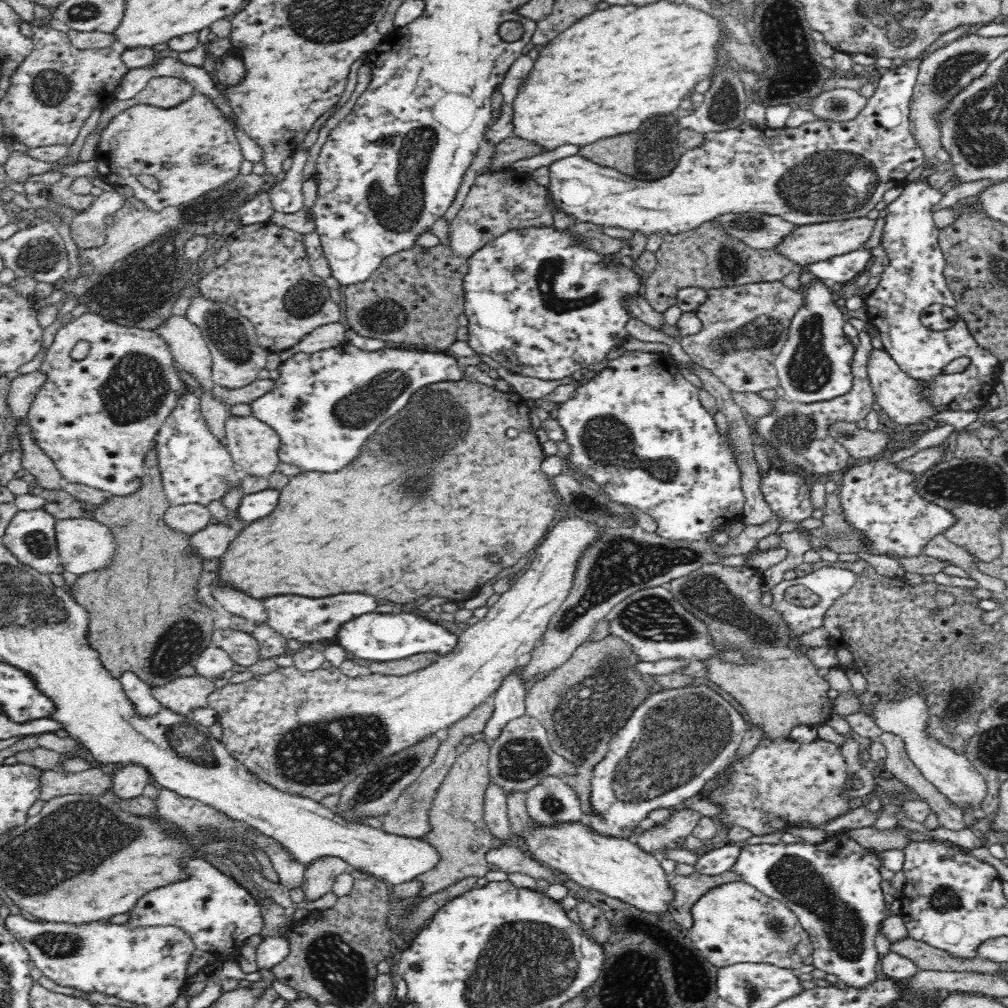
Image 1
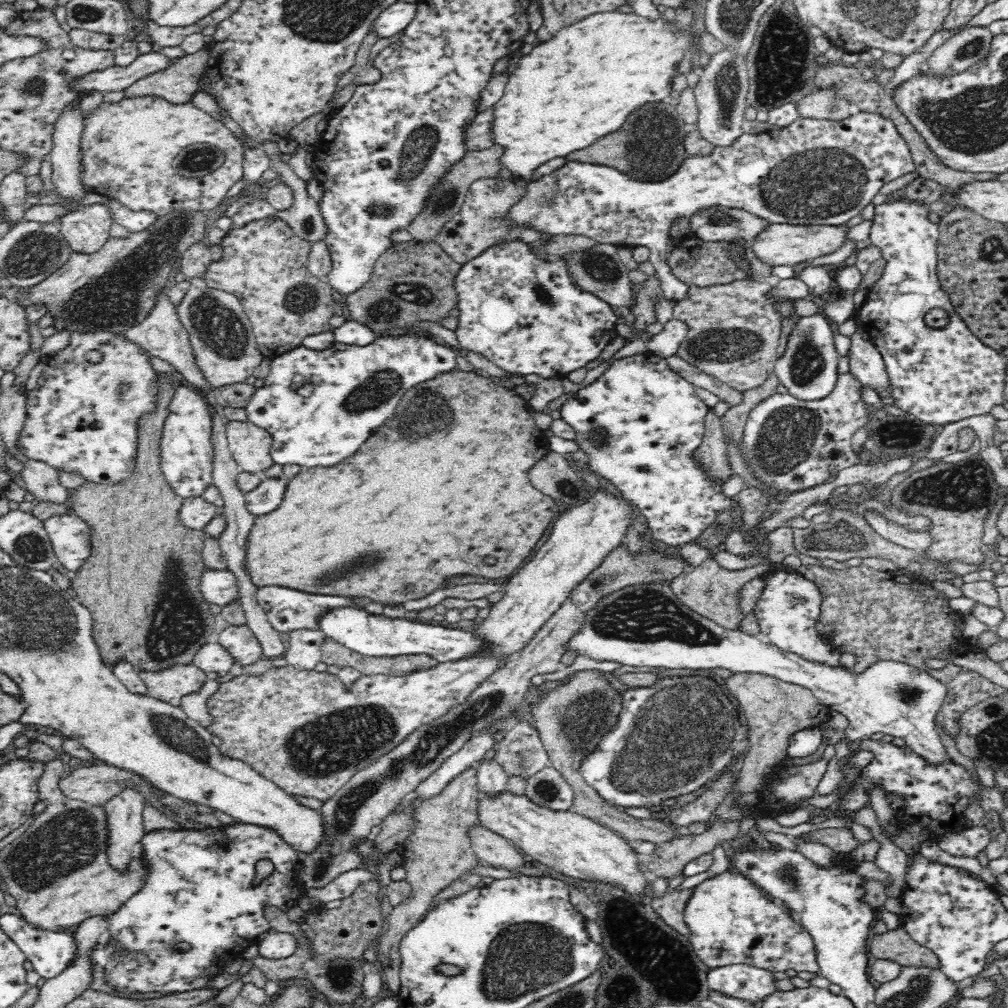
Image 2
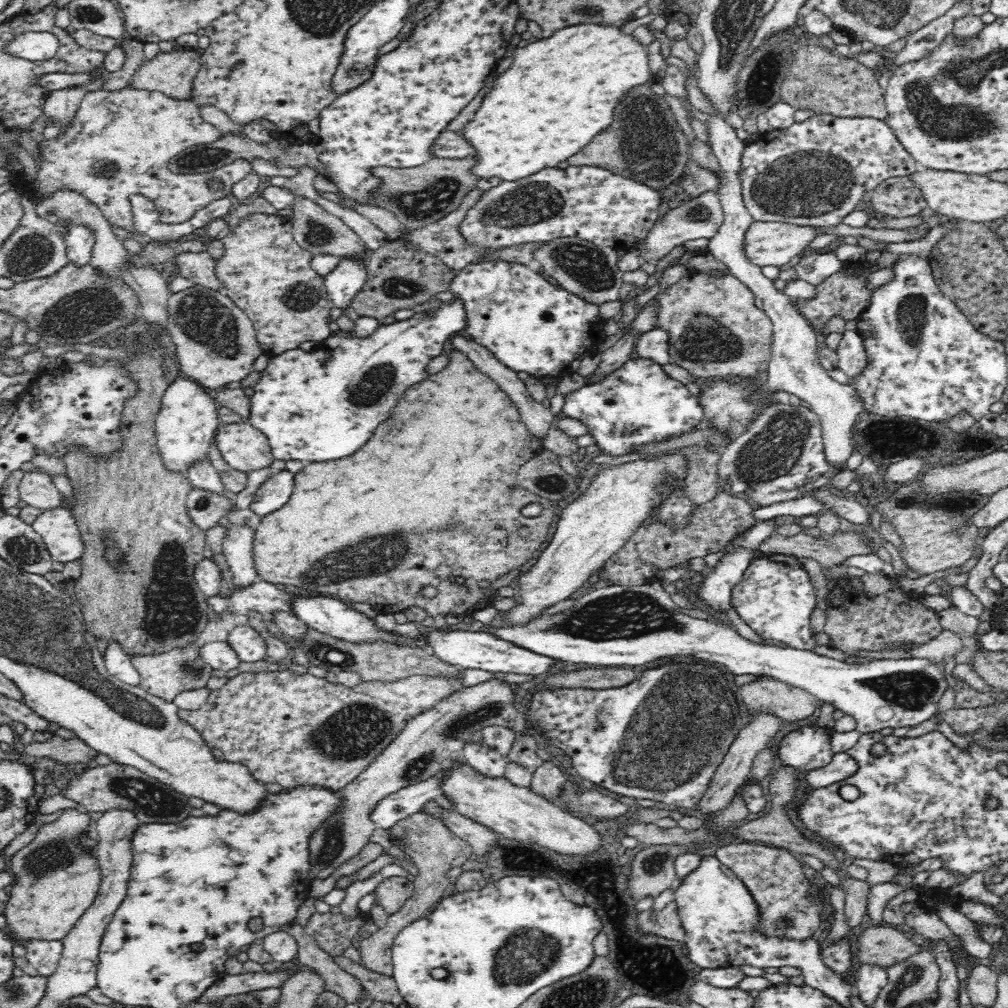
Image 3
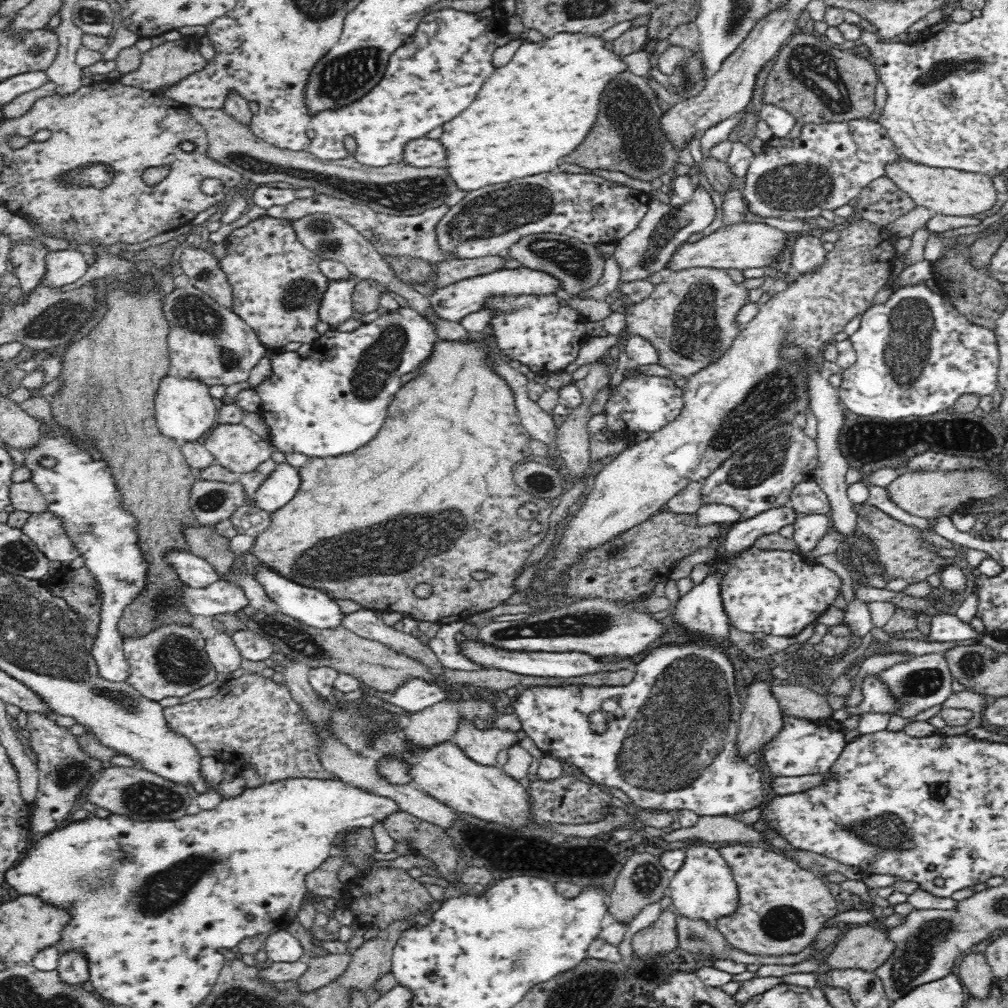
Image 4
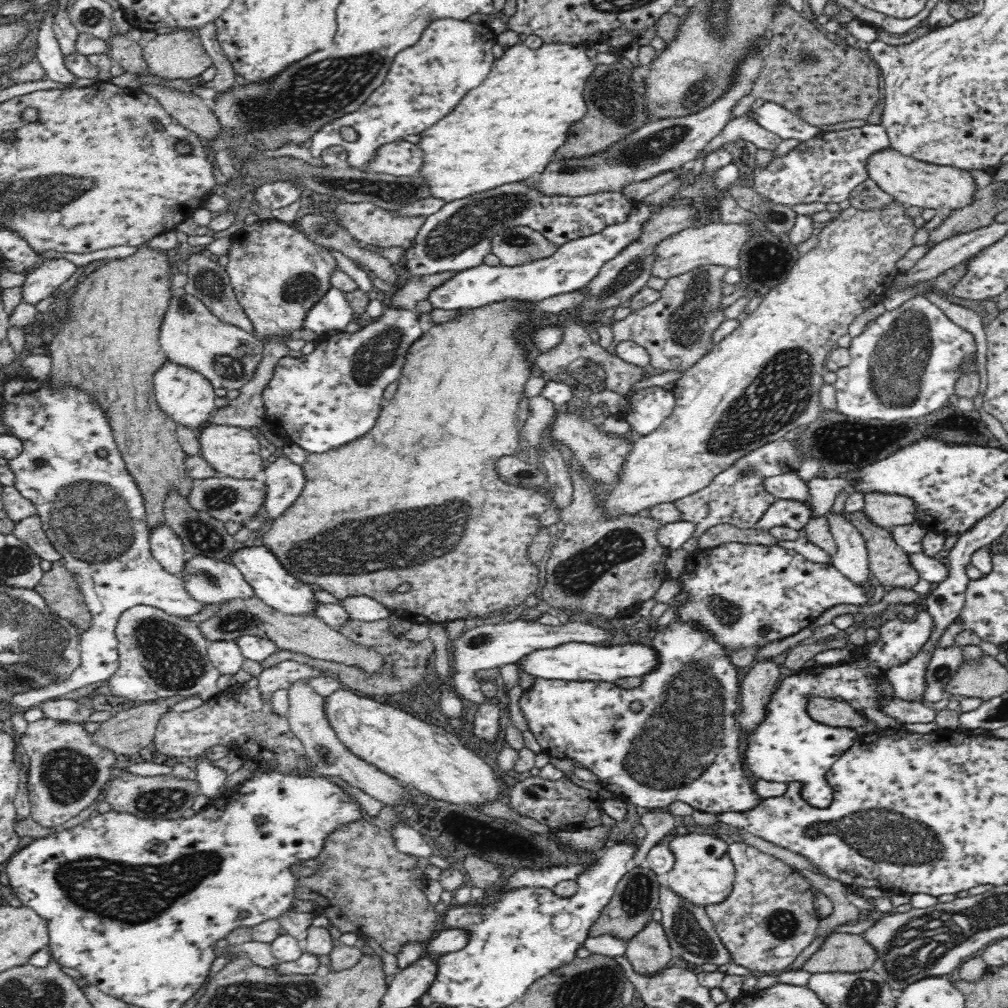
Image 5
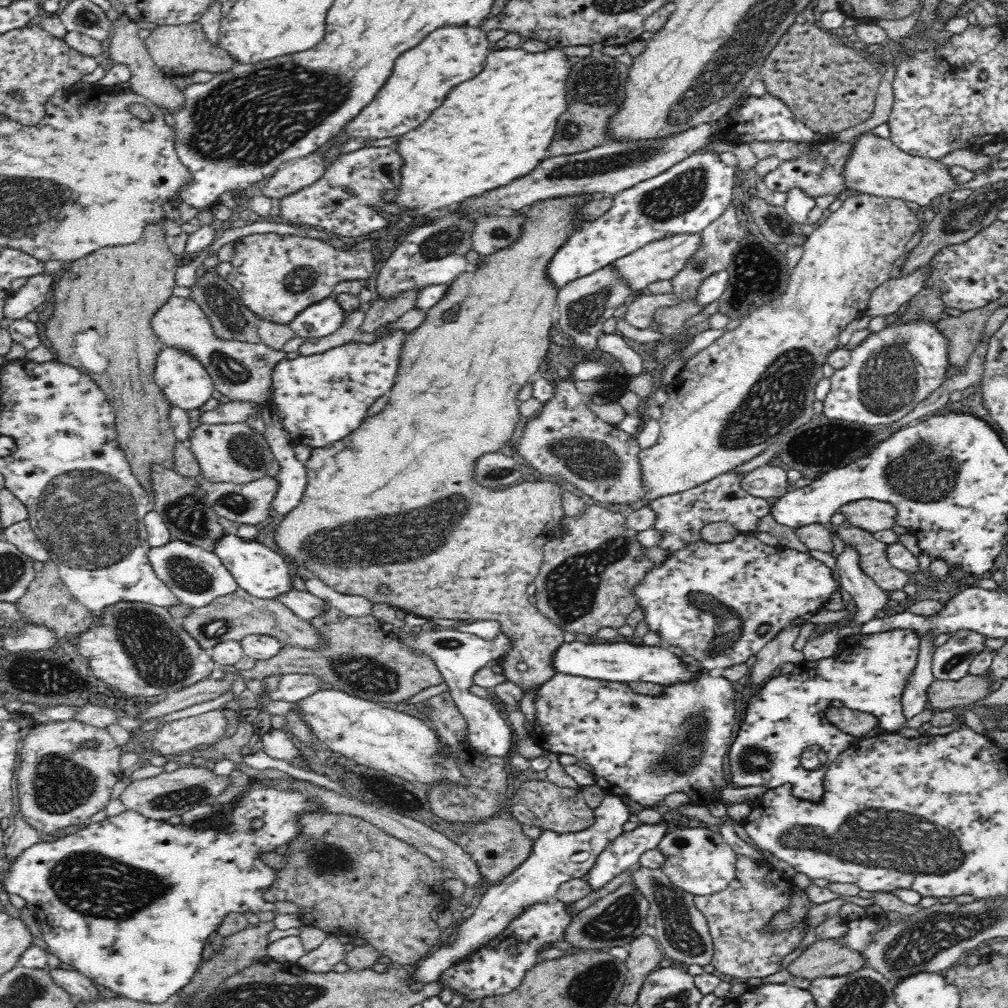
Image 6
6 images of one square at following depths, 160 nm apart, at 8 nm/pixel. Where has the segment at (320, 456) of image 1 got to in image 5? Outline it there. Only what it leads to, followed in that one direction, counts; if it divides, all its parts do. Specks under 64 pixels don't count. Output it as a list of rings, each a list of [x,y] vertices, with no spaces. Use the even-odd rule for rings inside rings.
[[[644,201],[636,203],[628,222],[610,226],[598,234],[578,238],[560,245],[556,254],[523,264],[522,266],[488,266],[482,263],[478,266],[457,272],[448,282],[434,288],[428,299],[436,309],[444,310],[476,310],[486,308],[498,302],[538,302],[559,294],[569,293],[584,288],[592,282],[592,278],[612,260],[622,249],[641,235],[643,222],[653,210],[661,205],[646,205]],[[388,303],[384,304],[384,312],[380,315],[380,318],[376,318],[376,322],[368,322],[367,326],[360,325],[360,331],[348,334],[346,331],[338,333],[331,333],[330,335],[322,336],[316,343],[315,350],[311,354],[295,355],[291,354],[284,356],[277,362],[275,367],[275,374],[270,383],[264,388],[261,394],[262,403],[264,403],[265,418],[267,424],[272,430],[275,431],[283,440],[289,444],[297,444],[307,450],[308,453],[324,453],[328,450],[336,450],[342,445],[350,445],[351,442],[366,436],[378,422],[378,416],[380,416],[382,408],[384,406],[384,390],[390,386],[392,382],[398,382],[403,372],[403,365],[406,362],[406,358],[410,348],[417,341],[424,338],[424,334],[428,332],[428,329],[424,329],[424,325],[420,322],[420,314],[416,314],[417,309],[412,310],[404,306],[394,306]]]

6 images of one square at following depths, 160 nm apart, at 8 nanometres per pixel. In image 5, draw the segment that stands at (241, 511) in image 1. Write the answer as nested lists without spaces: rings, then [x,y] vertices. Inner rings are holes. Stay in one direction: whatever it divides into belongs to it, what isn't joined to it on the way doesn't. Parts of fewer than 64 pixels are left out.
[[[283,453],[275,462],[270,463],[268,468],[262,471],[262,479],[266,490],[262,508],[267,512],[267,518],[280,516],[299,496],[305,486],[303,468],[290,461]]]

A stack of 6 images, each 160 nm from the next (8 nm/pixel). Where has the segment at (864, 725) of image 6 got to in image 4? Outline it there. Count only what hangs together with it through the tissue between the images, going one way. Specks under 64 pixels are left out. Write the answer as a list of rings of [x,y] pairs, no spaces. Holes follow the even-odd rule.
[[[790,681],[787,684],[772,685],[769,692],[778,701],[784,716],[820,722],[832,714],[824,695],[816,693],[806,684]]]

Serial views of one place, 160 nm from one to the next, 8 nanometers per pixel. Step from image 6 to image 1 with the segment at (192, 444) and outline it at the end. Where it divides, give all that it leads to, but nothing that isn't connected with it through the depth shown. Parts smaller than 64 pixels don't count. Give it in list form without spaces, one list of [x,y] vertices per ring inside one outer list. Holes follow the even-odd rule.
[[[230,415],[224,425],[225,440],[227,443],[228,451],[232,455],[234,462],[242,467],[248,475],[254,477],[268,478],[274,472],[279,470],[279,464],[281,463],[280,455],[280,435],[272,428],[268,423],[264,423],[263,420],[255,418],[255,416],[234,416]]]

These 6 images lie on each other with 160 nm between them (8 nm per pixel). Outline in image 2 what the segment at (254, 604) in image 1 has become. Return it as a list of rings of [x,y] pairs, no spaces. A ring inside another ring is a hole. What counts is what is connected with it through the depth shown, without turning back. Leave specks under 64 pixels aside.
[[[204,570],[200,582],[200,590],[206,601],[218,606],[240,603],[240,585],[234,573],[224,570]]]

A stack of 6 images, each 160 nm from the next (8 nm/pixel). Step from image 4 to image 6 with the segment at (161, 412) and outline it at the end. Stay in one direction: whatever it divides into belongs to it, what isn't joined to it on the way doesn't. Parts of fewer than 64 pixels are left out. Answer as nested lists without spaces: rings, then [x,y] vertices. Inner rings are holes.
[[[168,348],[160,352],[156,361],[154,383],[171,407],[184,411],[202,409],[211,400],[212,392],[215,390],[212,378],[200,362],[194,361],[190,355]]]

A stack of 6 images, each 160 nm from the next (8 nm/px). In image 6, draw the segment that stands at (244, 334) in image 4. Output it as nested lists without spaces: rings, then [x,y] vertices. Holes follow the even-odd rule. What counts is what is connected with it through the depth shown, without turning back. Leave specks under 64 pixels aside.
[[[171,296],[154,314],[152,328],[164,348],[176,349],[200,362],[212,378],[215,390],[231,400],[268,404],[271,398],[272,370],[277,362],[286,359],[286,352],[276,352],[266,344],[219,338],[208,315],[192,299]]]

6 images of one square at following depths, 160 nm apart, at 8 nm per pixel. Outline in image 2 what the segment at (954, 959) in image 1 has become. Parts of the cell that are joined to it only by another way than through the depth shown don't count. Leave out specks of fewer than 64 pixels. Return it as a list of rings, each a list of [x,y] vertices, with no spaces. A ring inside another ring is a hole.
[[[902,927],[876,934],[871,940],[872,957],[898,962],[903,968],[927,967],[940,970],[939,957],[932,949],[916,942]]]

